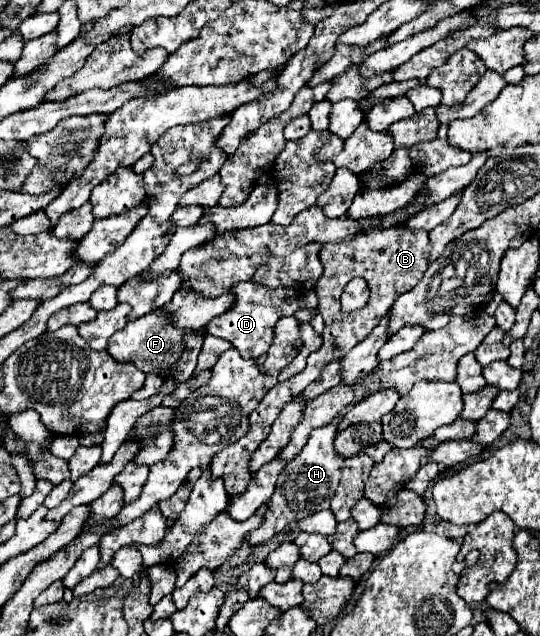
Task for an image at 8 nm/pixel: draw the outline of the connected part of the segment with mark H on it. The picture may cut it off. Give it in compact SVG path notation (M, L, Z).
M352 401L350 405L346 405L334 419L332 423L318 427L310 433L308 443L304 445L304 449L284 467L284 471L280 473L280 479L276 483L274 495L268 501L268 509L264 513L264 521L262 525L252 531L246 539L244 545L258 545L262 541L268 541L274 533L284 531L284 527L292 521L300 521L302 517L308 517L320 509L330 509L330 499L336 493L336 487L340 483L340 473L342 473L342 465L344 465L344 455L338 455L334 449L334 435L338 431L338 423L342 421L342 417L348 413L348 409L352 409L356 403L360 401Z

